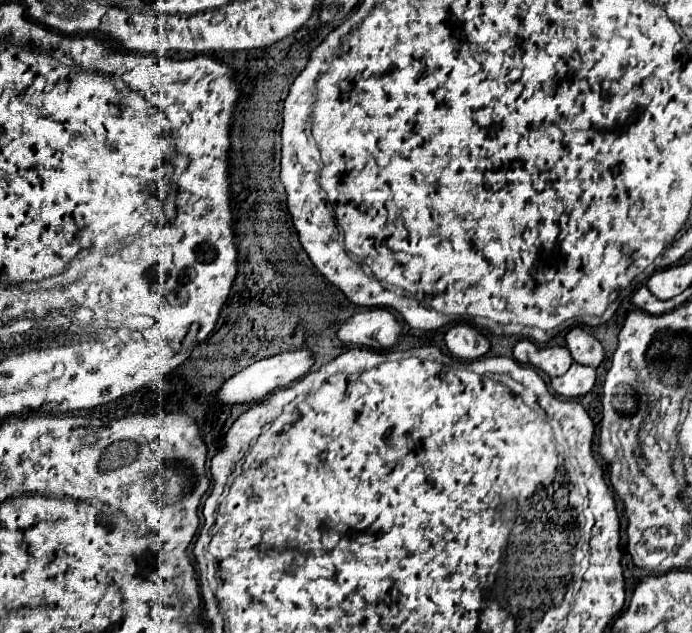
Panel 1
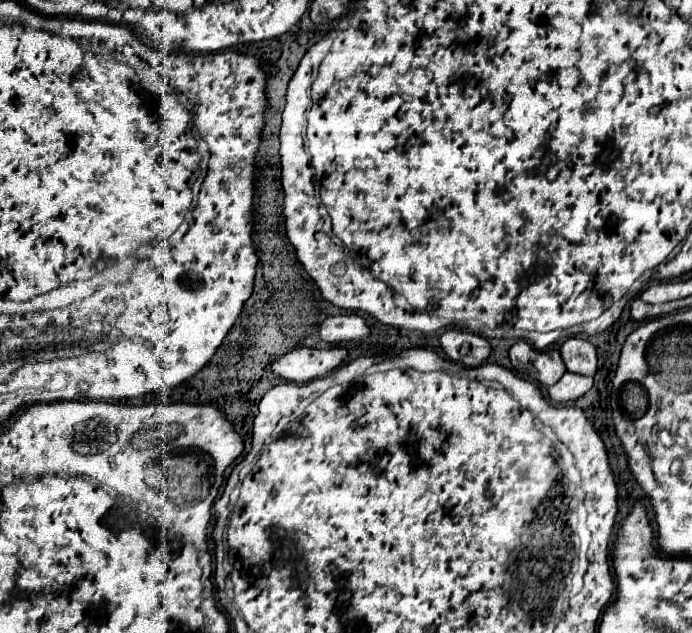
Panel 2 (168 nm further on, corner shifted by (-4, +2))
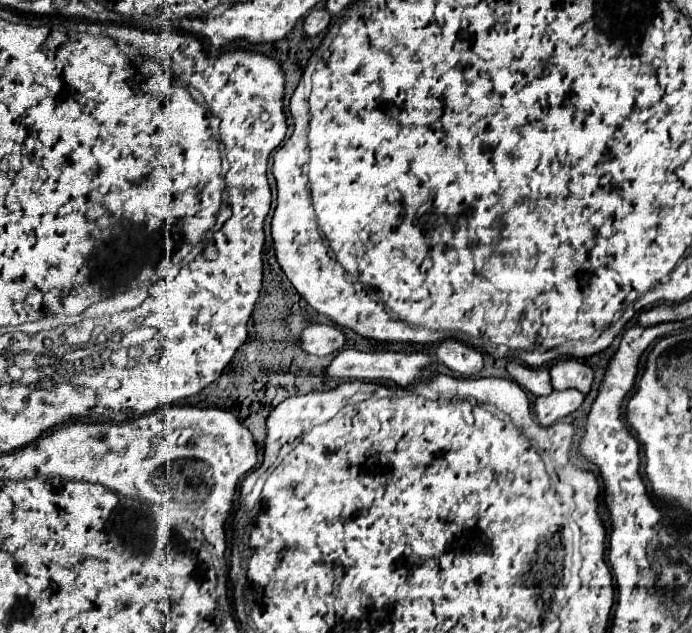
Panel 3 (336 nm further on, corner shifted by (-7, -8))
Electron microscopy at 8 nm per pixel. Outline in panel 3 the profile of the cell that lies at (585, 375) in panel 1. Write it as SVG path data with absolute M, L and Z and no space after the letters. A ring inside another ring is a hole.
M565 389L565 391L553 391L547 397L539 397L535 401L535 413L541 425L553 425L565 415L571 415L577 411L583 403L585 395L577 389Z

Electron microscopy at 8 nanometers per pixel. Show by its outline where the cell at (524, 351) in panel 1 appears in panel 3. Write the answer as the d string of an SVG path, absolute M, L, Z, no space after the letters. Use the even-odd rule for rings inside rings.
M513 359L507 363L507 373L511 375L513 381L517 381L521 387L525 387L527 391L531 391L537 397L553 393L551 375L547 369L529 369L527 365Z

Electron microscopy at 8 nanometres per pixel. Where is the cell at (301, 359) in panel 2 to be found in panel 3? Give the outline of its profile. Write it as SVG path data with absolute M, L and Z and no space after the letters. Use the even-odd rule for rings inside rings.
M343 349L337 353L337 357L331 361L331 365L325 369L325 375L333 377L333 379L363 379L363 381L377 381L377 379L385 377L385 379L393 379L399 387L407 387L415 379L423 377L423 367L427 367L429 363L431 363L431 359L421 353L401 355L401 353L391 353L391 351L363 353L357 349Z

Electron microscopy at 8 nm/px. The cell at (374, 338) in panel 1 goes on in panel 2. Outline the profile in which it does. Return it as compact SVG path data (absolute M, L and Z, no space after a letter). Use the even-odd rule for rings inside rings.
M338 315L338 317L326 317L318 325L318 335L322 341L328 343L342 343L342 341L354 341L368 337L370 329L366 325L366 319L360 315Z

